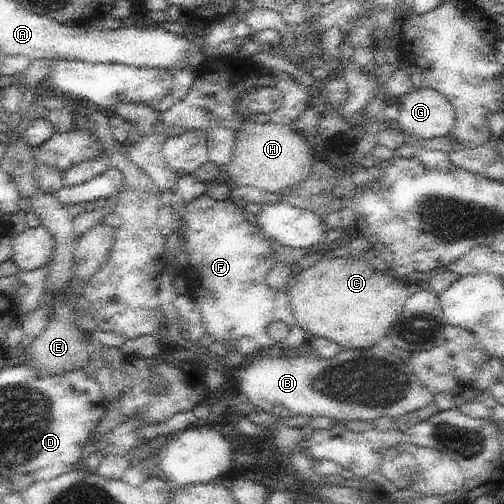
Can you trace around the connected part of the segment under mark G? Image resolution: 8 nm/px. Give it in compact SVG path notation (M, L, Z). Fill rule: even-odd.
M414 88L397 103L397 122L408 136L418 136L421 140L446 137L455 127L454 106L447 96L433 88Z

